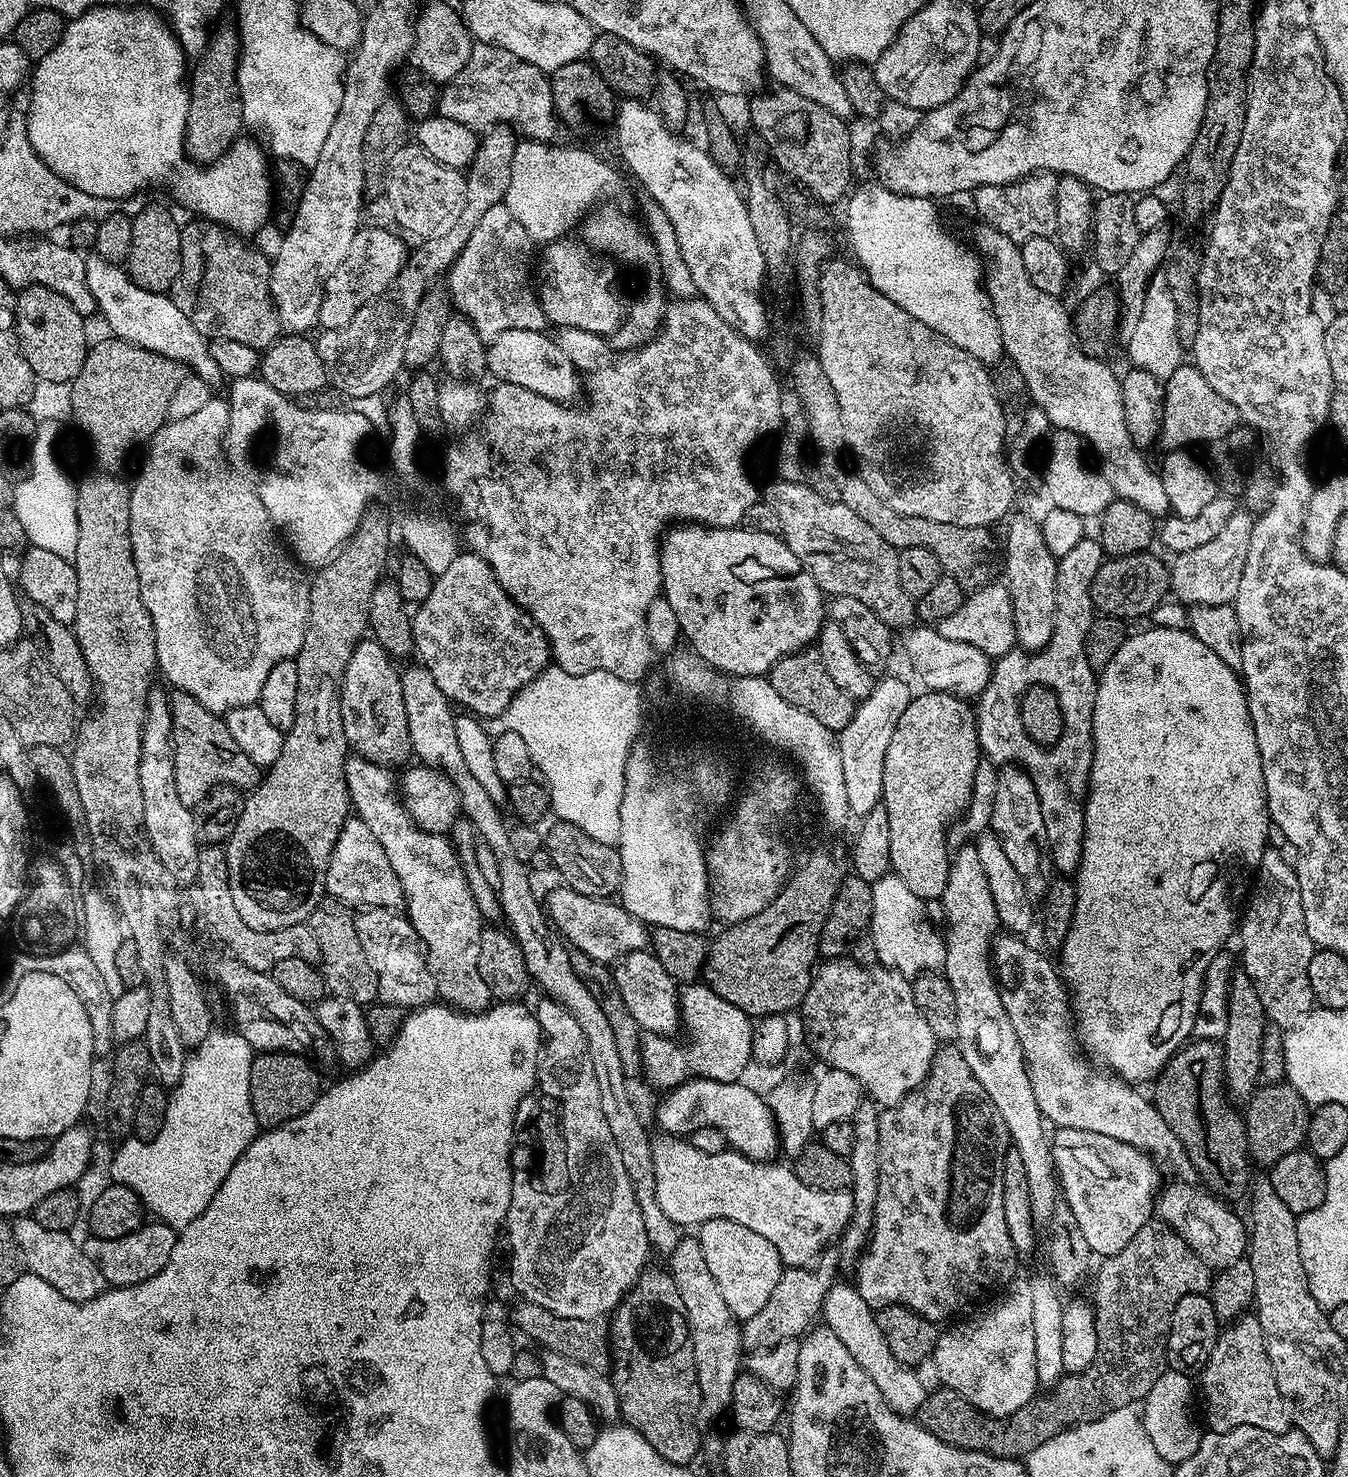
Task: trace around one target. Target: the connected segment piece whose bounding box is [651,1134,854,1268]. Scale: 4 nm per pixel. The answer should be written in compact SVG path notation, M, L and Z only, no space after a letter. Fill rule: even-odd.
M667 1134L659 1138L661 1140L651 1141L656 1197L658 1206L662 1206L662 1214L666 1214L666 1218L678 1226L699 1226L707 1220L738 1222L738 1226L746 1226L746 1230L762 1234L762 1238L766 1238L766 1242L778 1250L781 1265L799 1268L815 1261L831 1245L828 1243L832 1239L833 1243L851 1225L854 1210L851 1191L814 1190L803 1184L791 1167L783 1168L777 1162L751 1160L735 1150L725 1150L722 1154L702 1154L702 1150L693 1146L691 1139Z

